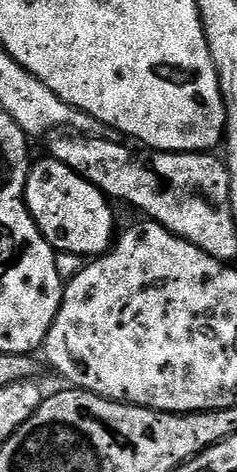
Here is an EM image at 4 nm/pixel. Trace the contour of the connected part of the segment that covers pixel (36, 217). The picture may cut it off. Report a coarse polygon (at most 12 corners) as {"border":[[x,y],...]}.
{"border":[[43,156],[26,207],[58,254],[82,260],[116,238],[111,199]]}

